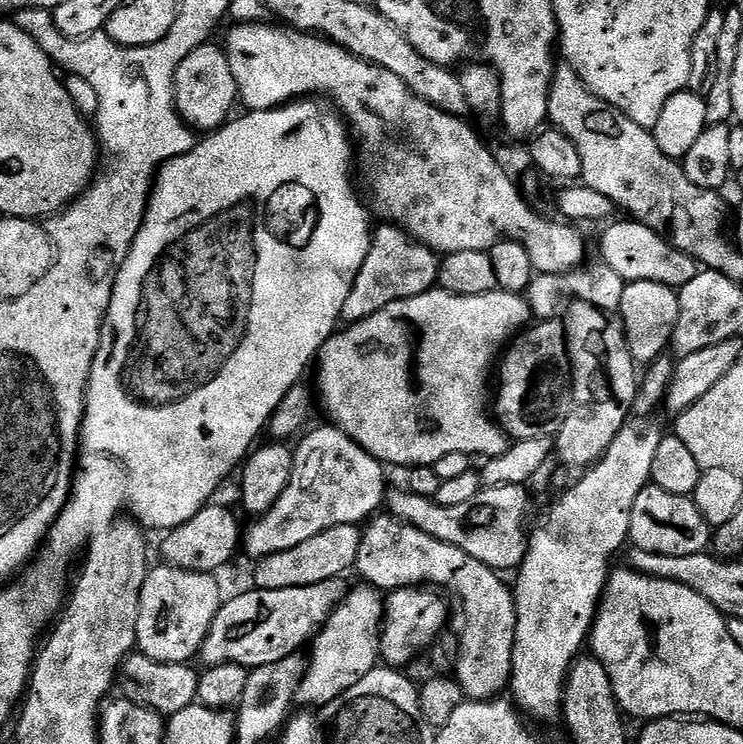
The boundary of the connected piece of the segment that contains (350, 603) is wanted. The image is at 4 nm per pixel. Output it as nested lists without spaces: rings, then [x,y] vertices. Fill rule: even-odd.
[[[353,587],[349,591],[346,599],[333,610],[324,627],[311,641],[312,656],[310,655],[308,669],[298,686],[295,699],[297,705],[319,710],[325,704],[334,702],[334,698],[346,694],[354,682],[366,678],[366,674],[378,667],[385,597],[379,588],[359,587]]]

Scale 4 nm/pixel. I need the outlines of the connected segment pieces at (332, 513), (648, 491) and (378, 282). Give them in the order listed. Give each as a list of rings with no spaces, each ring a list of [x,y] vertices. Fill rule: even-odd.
[[[335,426],[327,427],[314,429],[300,445],[295,445],[292,473],[286,490],[282,490],[278,502],[274,502],[274,506],[270,506],[268,512],[253,519],[253,524],[243,529],[242,552],[245,552],[252,562],[265,560],[270,554],[282,554],[282,550],[294,550],[294,546],[314,538],[314,534],[322,534],[322,530],[347,524],[363,525],[381,511],[386,500],[385,465],[375,460],[366,450],[362,450],[362,446],[358,446],[358,442],[351,440],[342,429]]]
[[[649,483],[634,501],[634,514],[630,514],[630,540],[642,552],[663,556],[689,556],[709,547],[710,526],[702,518],[691,496],[669,494],[667,490]]]
[[[381,223],[373,231],[366,262],[362,262],[362,270],[358,270],[358,278],[354,278],[354,286],[346,302],[342,302],[341,321],[345,325],[357,324],[362,318],[370,318],[370,314],[378,314],[378,310],[382,310],[382,306],[390,306],[390,302],[433,291],[440,278],[440,262],[441,257],[437,253],[413,240],[403,228]]]

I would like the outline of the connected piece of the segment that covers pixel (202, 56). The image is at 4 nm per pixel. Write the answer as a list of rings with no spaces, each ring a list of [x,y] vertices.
[[[209,42],[198,46],[186,58],[182,58],[176,67],[174,94],[176,109],[180,111],[184,123],[193,130],[208,134],[229,119],[228,111],[237,107],[238,93],[228,56],[219,43]]]

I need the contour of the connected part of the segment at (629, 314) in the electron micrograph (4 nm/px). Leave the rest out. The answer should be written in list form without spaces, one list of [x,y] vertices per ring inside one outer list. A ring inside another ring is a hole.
[[[634,281],[625,283],[618,292],[619,319],[624,325],[624,337],[632,360],[637,366],[653,364],[658,357],[669,351],[674,326],[678,322],[680,297],[677,289],[662,282]]]

